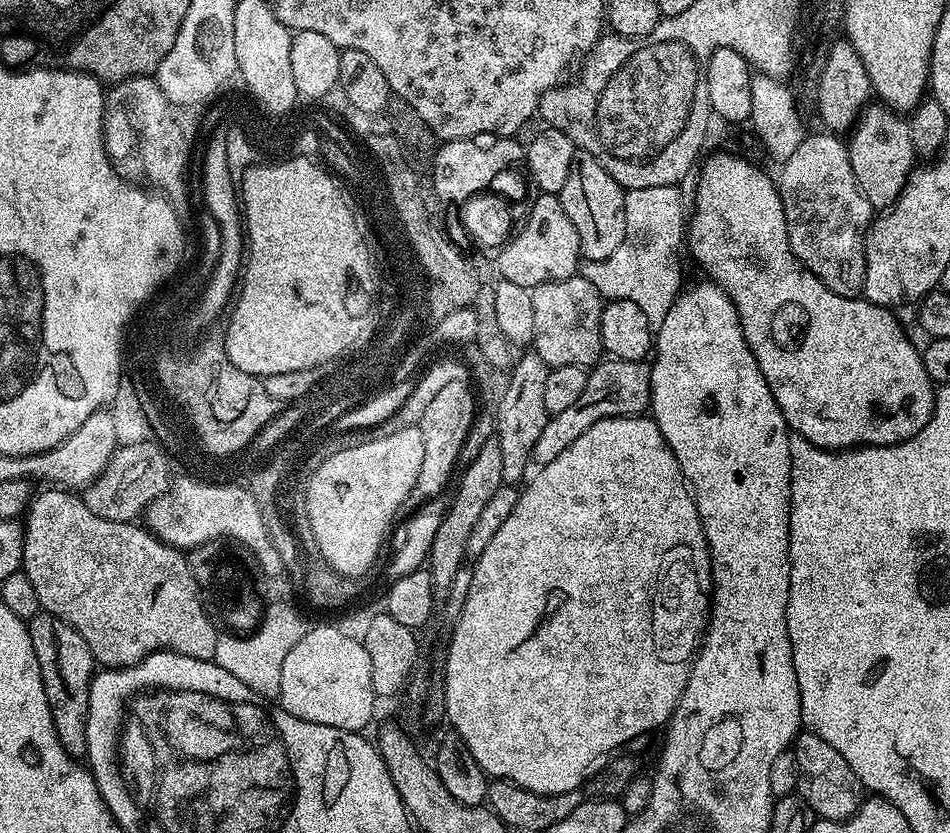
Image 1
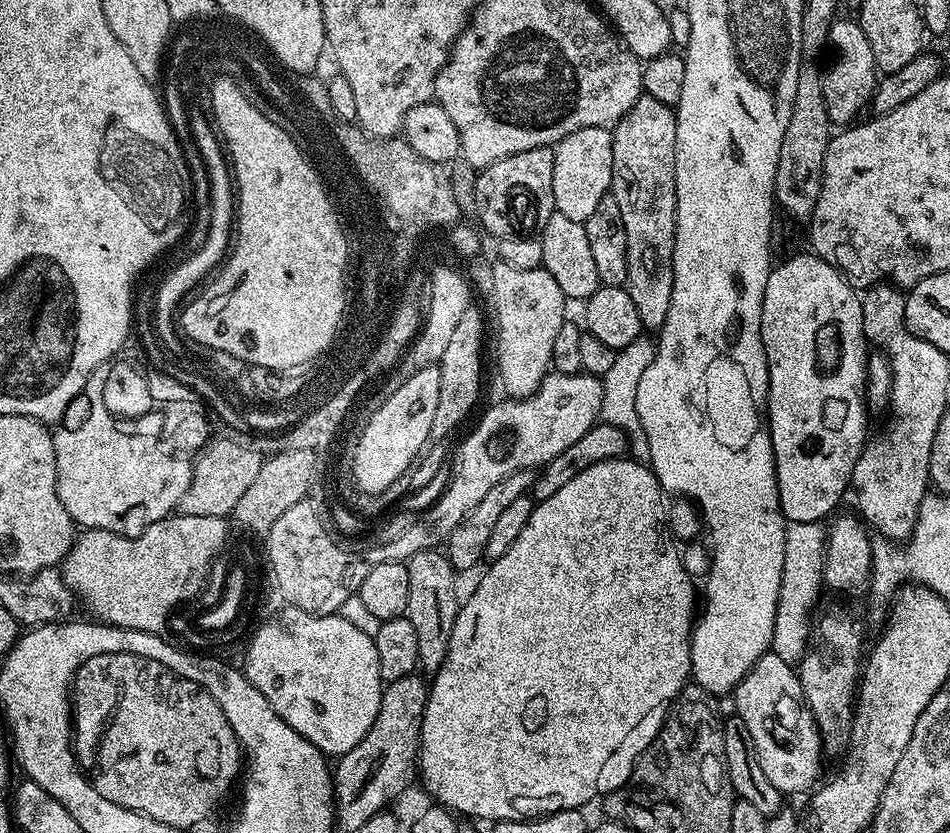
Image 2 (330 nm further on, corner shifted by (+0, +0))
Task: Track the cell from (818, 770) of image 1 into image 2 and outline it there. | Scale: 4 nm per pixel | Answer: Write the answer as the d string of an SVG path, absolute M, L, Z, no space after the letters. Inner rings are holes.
M769 650L764 653L762 658L758 658L756 665L744 675L742 682L736 685L735 696L735 715L740 716L742 722L746 722L746 726L754 738L754 751L758 754L758 762L766 774L766 778L770 778L770 783L782 793L791 794L791 792L804 791L807 793L821 779L821 777L819 778L820 767L824 764L826 753L823 744L820 743L820 731L816 720L804 697L799 671L782 658L778 658L776 652Z

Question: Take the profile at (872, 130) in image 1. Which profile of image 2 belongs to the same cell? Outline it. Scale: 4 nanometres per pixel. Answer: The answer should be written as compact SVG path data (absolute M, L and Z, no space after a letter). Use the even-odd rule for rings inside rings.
M833 19L828 31L828 44L836 47L840 53L832 64L832 69L821 75L822 98L826 102L828 121L834 126L848 126L857 119L863 108L867 109L872 102L872 95L878 83L878 69L874 62L874 50L870 50L870 38L855 20Z

